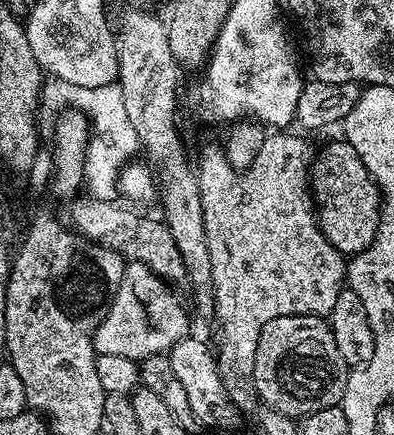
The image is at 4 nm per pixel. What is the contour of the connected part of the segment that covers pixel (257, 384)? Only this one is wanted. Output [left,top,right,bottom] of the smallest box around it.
[251,315,350,419]

